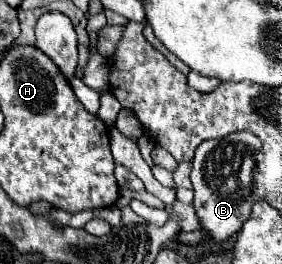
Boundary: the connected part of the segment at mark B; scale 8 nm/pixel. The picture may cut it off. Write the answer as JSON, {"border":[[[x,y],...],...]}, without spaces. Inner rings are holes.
{"border":[[[232,132],[218,140],[204,140],[196,148],[190,172],[194,208],[202,220],[202,228],[210,232],[212,242],[224,242],[234,236],[248,220],[252,204],[264,198],[264,186],[258,184],[258,164],[262,156],[262,142],[250,132]]]}

